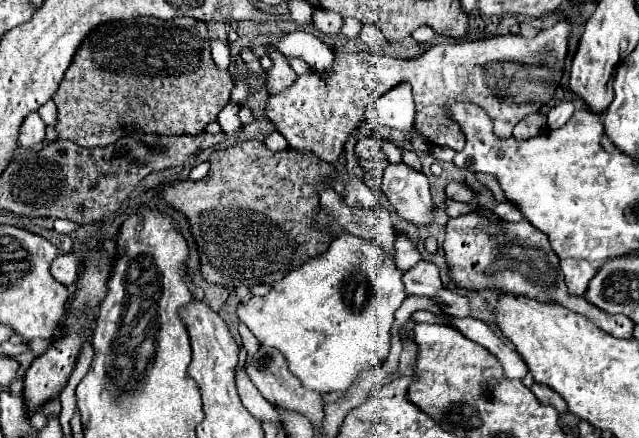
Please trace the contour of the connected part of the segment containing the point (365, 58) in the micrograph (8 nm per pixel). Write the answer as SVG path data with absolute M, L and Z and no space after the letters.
M560 21L554 27L540 31L534 39L526 39L522 35L496 35L466 43L438 43L414 59L370 51L336 51L334 63L328 71L298 75L290 87L282 89L278 95L270 95L264 115L284 135L290 147L308 149L316 153L316 157L334 163L344 152L350 133L372 111L378 95L384 95L384 91L390 91L400 83L410 83L416 113L412 129L404 131L404 139L410 141L412 135L418 133L426 143L450 147L458 153L464 149L464 135L458 125L444 119L438 103L484 103L494 121L496 135L510 137L520 119L536 113L554 97L566 59L568 33L570 25Z

